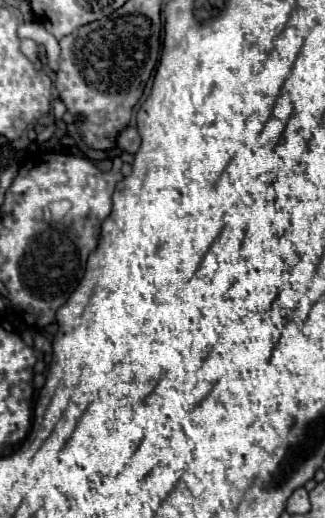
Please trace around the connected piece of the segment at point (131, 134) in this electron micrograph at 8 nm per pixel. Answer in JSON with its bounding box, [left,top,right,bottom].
[118,127,140,155]

